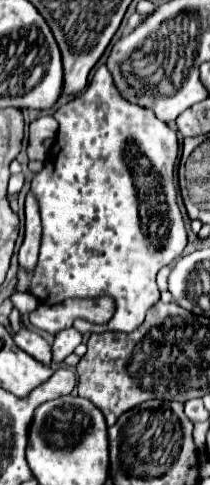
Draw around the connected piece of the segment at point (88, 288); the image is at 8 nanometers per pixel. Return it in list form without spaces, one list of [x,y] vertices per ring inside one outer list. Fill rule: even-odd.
[[[100,65],[90,85],[54,111],[52,117],[60,125],[54,141],[54,153],[48,153],[44,169],[32,179],[30,187],[38,199],[42,217],[40,259],[34,277],[18,277],[16,289],[30,289],[42,303],[58,303],[70,297],[96,299],[110,295],[116,303],[116,311],[108,323],[96,325],[77,320],[73,327],[80,333],[130,333],[144,323],[146,311],[160,299],[156,273],[180,257],[186,247],[186,229],[176,203],[178,189],[174,187],[174,161],[178,153],[176,133],[150,109],[126,101],[114,87],[106,65]],[[140,187],[144,187],[144,195],[154,195],[154,227],[162,227],[162,235],[158,239],[152,239],[152,235],[142,227]]]

